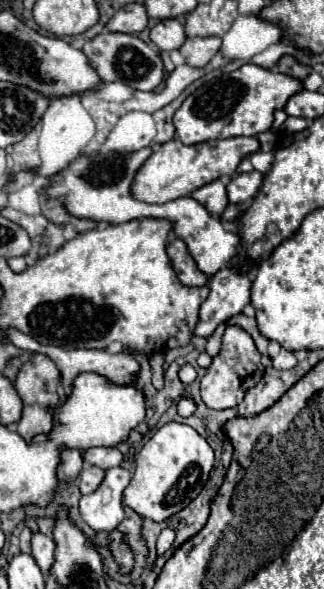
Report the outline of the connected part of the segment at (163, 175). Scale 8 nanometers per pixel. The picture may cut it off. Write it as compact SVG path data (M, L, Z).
M228 137L216 141L202 141L196 145L184 145L178 139L172 139L160 145L158 151L142 165L136 175L132 193L136 199L146 203L168 203L178 197L186 197L198 187L204 187L220 177L230 177L242 159L260 151L260 141L256 137Z

